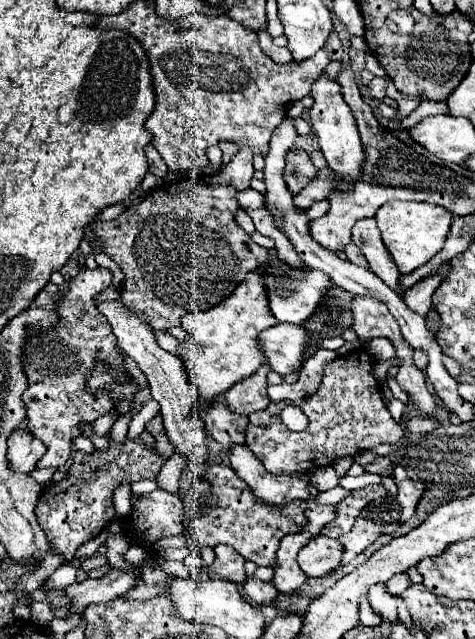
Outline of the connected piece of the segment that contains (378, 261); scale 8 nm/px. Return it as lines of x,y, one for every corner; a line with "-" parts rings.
364,219
358,221
352,229
352,243
364,253
364,257
368,259
370,269
394,291
398,291
398,295
404,297
404,289
400,285
402,273
398,271
392,255
386,251
386,245
382,243
378,225
374,219

